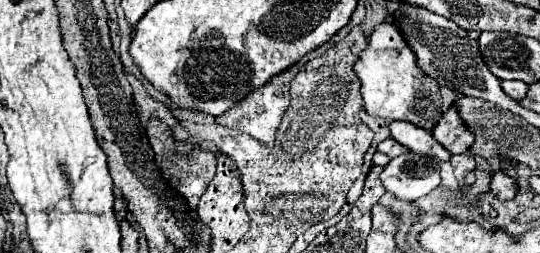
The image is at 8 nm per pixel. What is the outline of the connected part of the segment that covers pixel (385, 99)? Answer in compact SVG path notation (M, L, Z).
M380 24L374 28L370 46L360 54L358 62L354 64L354 72L362 82L360 92L364 98L364 108L370 116L378 116L388 122L406 120L424 128L426 132L432 132L444 114L438 84L430 82L430 78L416 66L412 50L394 24Z

